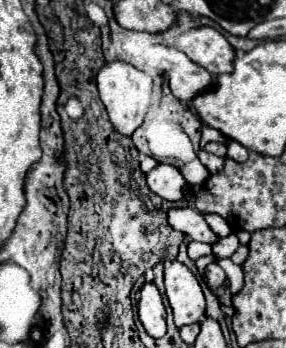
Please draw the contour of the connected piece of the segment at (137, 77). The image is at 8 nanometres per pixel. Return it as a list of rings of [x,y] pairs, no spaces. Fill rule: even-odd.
[[[111,62],[97,72],[97,90],[115,130],[125,136],[131,136],[141,126],[143,116],[151,104],[153,80],[127,62]]]

